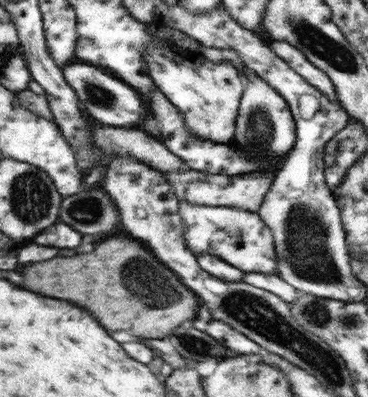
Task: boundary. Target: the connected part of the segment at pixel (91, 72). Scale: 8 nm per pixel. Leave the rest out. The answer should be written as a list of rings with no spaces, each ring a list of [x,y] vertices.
[[[87,62],[68,63],[61,68],[65,83],[74,91],[82,111],[95,123],[104,126],[137,129],[145,115],[140,95],[116,75]]]

